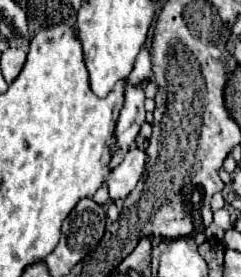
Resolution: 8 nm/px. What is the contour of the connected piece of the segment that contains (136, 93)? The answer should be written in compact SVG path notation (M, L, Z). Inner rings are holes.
M126 85L126 101L120 111L118 123L116 123L116 143L112 147L112 163L110 169L114 169L122 159L124 153L130 149L134 139L138 137L140 125L144 123L144 85Z

